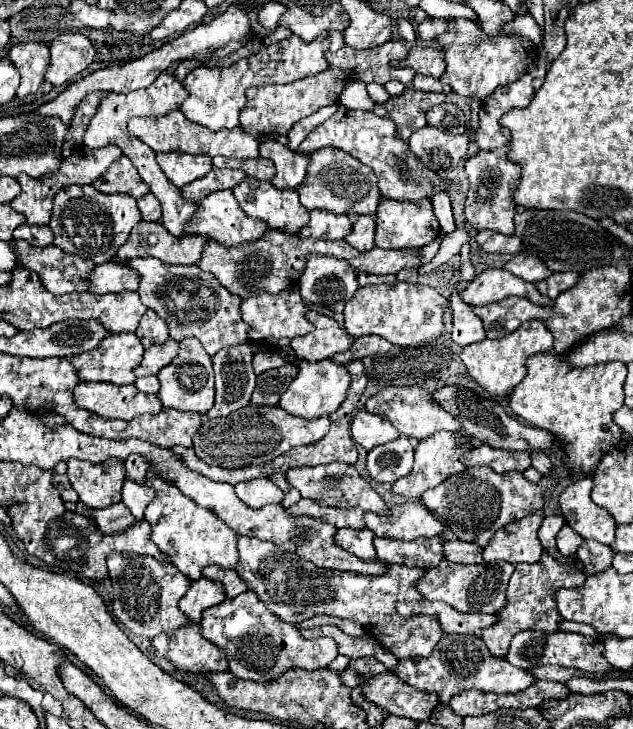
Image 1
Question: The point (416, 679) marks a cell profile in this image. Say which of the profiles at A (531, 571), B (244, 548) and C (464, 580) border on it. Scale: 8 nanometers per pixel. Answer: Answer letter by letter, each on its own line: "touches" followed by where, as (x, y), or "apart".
A: touches (489, 649)
B: touches (423, 656)
C: apart

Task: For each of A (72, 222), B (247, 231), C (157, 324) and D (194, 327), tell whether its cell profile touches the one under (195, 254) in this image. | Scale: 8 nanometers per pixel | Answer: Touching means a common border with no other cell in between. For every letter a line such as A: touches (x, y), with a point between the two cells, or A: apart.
A: touches (128, 238)
B: touches (201, 234)
C: apart
D: touches (161, 260)

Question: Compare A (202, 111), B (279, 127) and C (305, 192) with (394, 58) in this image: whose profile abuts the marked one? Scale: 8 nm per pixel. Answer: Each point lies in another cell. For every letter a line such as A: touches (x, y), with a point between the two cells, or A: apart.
A: touches (332, 51)
B: touches (341, 70)
C: apart

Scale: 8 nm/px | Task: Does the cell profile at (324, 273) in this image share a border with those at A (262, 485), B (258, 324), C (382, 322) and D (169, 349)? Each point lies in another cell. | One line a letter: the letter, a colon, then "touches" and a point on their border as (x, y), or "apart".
A: apart
B: touches (300, 294)
C: touches (349, 300)
D: apart

